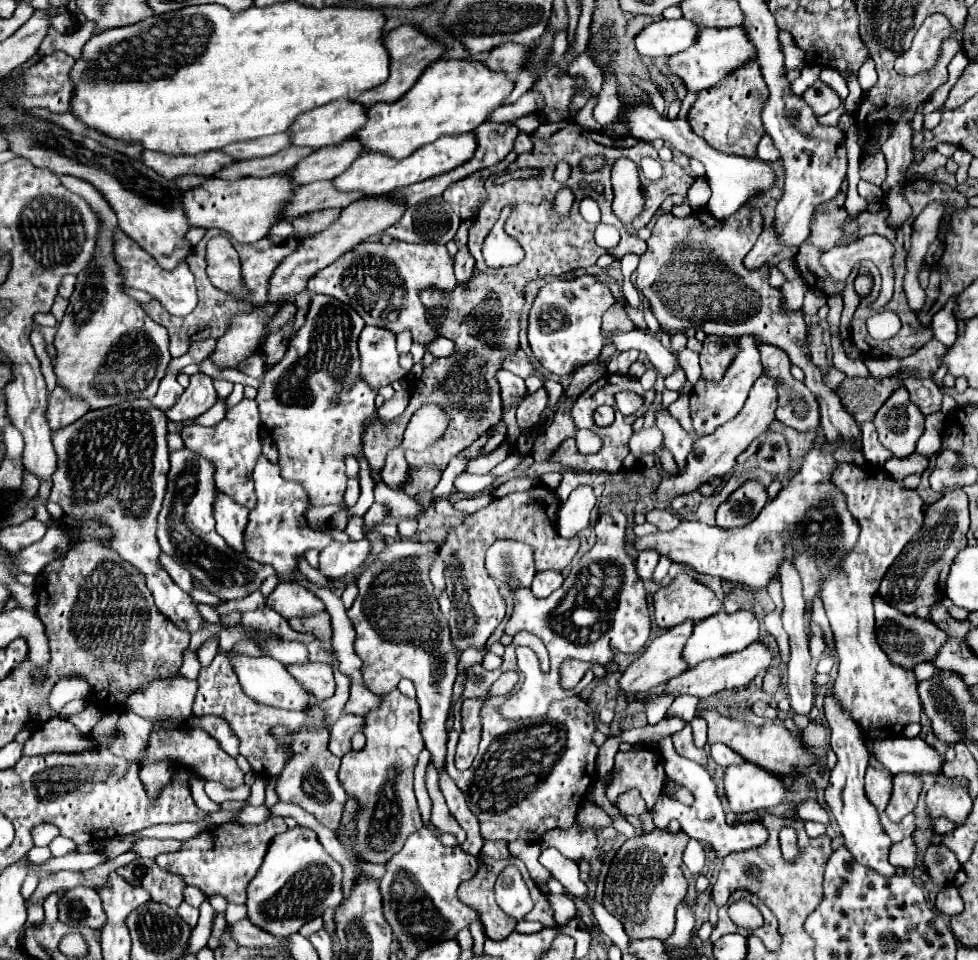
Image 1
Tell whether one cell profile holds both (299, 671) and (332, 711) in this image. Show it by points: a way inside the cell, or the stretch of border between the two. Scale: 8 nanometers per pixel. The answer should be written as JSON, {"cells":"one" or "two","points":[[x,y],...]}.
{"cells":"two","points":[[318,703],[322,702],[323,700],[329,699],[334,695],[336,691],[336,683],[334,677],[334,672],[336,668]]}

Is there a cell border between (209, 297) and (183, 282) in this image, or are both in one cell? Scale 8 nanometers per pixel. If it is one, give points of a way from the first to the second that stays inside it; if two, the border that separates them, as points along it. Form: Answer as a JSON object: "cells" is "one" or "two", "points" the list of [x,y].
{"cells":"two","points":[[153,298],[156,298],[168,313],[175,316],[189,315],[196,308],[198,296],[195,286],[195,275],[190,271],[186,263]]}

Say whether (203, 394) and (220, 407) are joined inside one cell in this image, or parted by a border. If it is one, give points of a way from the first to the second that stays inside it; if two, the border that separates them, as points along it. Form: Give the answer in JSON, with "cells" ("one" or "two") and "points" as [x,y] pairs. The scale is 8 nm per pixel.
{"cells":"two","points":[[192,421],[199,417],[200,415],[207,412],[214,405],[216,405],[216,402],[219,398]]}

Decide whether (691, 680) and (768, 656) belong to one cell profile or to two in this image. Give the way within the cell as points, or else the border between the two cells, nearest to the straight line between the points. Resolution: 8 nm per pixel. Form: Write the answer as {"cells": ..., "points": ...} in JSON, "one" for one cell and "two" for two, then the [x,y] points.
{"cells":"one","points":[[729,663]]}

